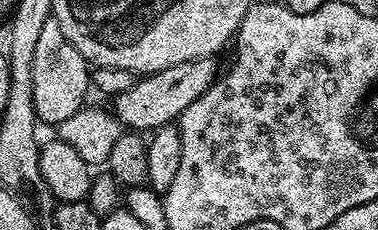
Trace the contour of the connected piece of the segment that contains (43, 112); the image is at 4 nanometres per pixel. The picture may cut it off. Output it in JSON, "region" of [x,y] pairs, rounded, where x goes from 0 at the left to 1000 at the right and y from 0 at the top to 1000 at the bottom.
{"region":[[[132,74],[114,104],[114,139],[93,191],[93,261],[82,291],[82,365],[101,535],[146,557],[167,539],[167,522],[188,522],[228,457],[225,422],[241,409],[241,287],[167,157],[151,83]]]}

